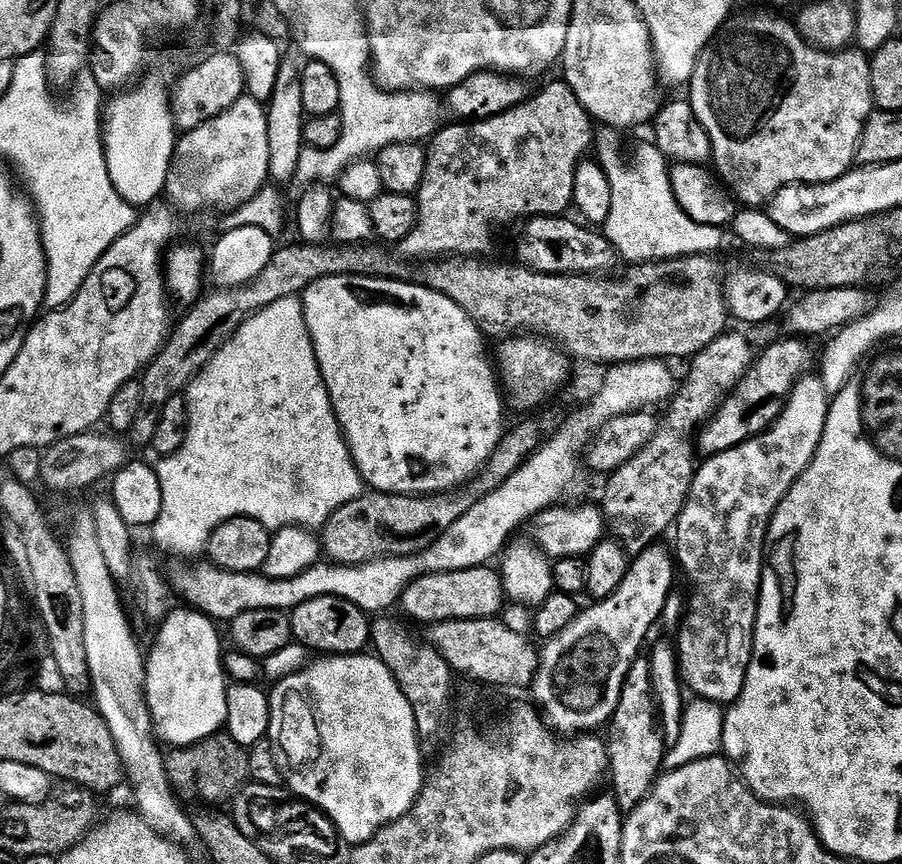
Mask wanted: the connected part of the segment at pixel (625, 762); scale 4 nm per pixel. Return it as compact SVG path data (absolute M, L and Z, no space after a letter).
M634 666L628 672L628 680L624 683L606 735L610 780L612 776L610 792L624 814L635 810L648 797L653 784L661 775L666 751L666 740L658 723L656 697L652 694L652 670L648 666L640 667Z

